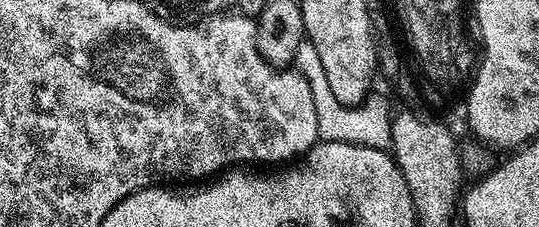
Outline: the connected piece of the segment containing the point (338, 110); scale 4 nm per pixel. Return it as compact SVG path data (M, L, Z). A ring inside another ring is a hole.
M309 41L300 45L296 53L293 66L308 81L312 89L312 101L316 101L316 125L318 126L319 140L328 143L351 143L364 145L372 149L390 151L392 141L392 110L390 103L382 95L367 94L365 103L357 107L346 107L328 89L328 77L324 77L324 65L320 65L320 53L316 53Z

